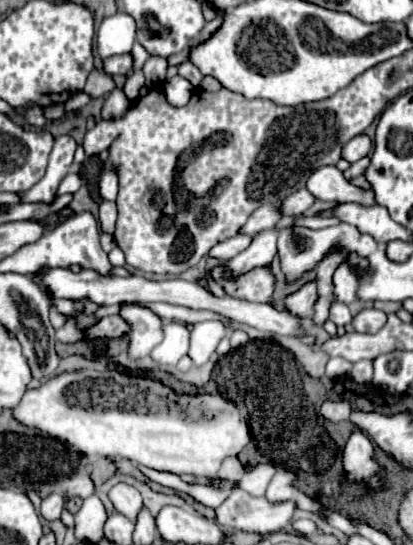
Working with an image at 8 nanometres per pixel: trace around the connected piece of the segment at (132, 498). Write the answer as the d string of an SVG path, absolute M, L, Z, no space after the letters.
M117 483L111 487L109 491L109 499L115 507L115 511L123 513L125 517L129 517L131 521L135 521L137 513L141 511L143 507L143 501L141 501L141 495L135 487L127 485L127 483Z

